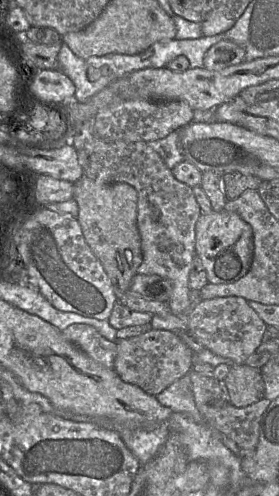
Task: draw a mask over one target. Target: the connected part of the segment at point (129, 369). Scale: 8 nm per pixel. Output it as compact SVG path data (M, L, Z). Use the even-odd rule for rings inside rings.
M152 329L139 336L117 339L116 342L115 371L124 382L136 385L150 395L158 395L192 371L194 353L176 332Z

